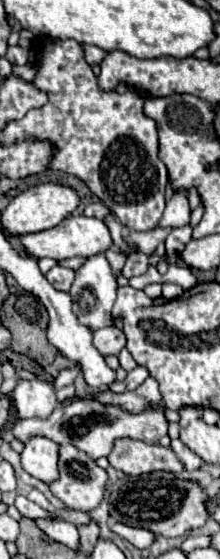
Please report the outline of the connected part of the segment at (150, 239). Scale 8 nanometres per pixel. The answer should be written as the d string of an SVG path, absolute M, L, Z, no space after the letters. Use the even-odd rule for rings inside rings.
M152 229L146 233L138 233L138 231L130 231L128 235L128 243L136 243L140 251L146 251L148 255L158 247L158 243L162 243L168 237L170 229Z

